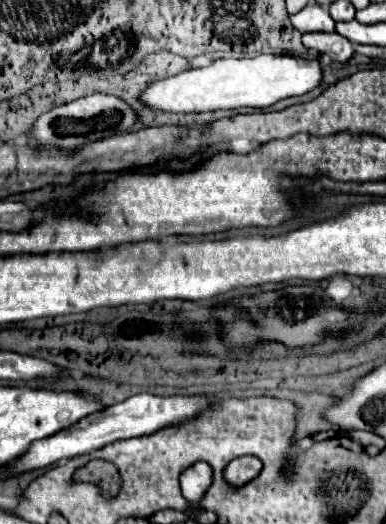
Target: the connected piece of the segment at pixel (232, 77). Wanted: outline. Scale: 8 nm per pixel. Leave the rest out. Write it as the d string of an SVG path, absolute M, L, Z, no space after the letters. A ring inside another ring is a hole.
M253 43L252 57L246 54L241 59L216 58L208 66L192 68L148 84L148 88L140 94L140 102L160 112L210 112L234 110L242 106L268 108L282 98L310 92L320 84L320 78L322 70L318 60L304 60L289 53L258 52Z

